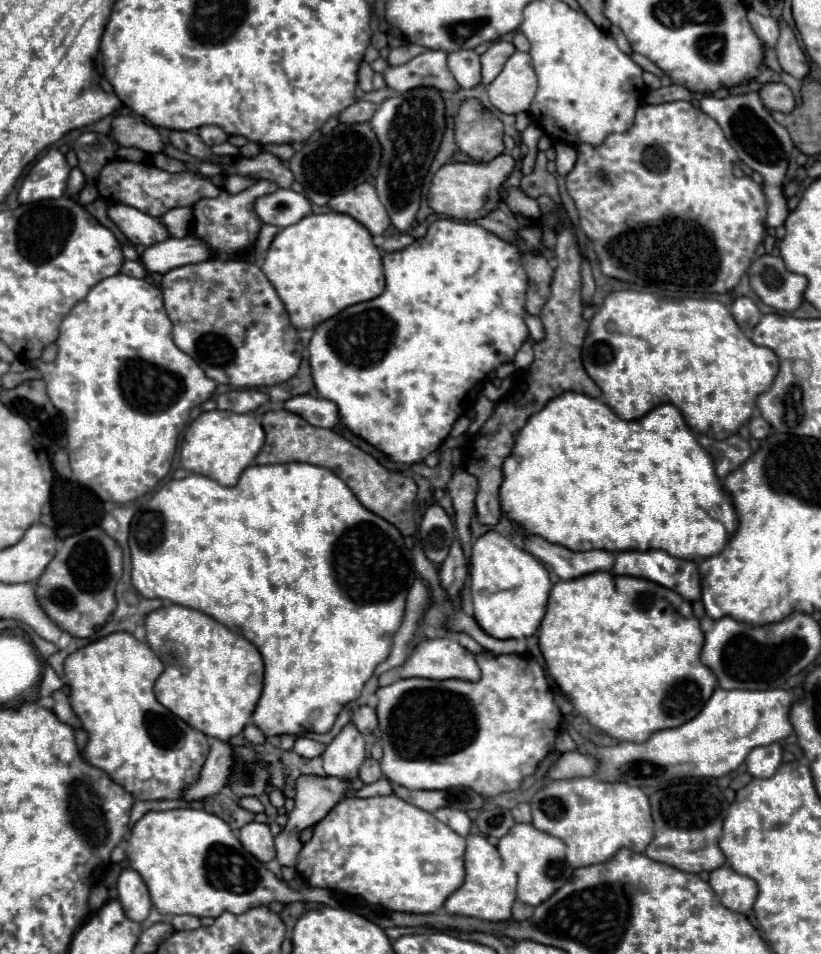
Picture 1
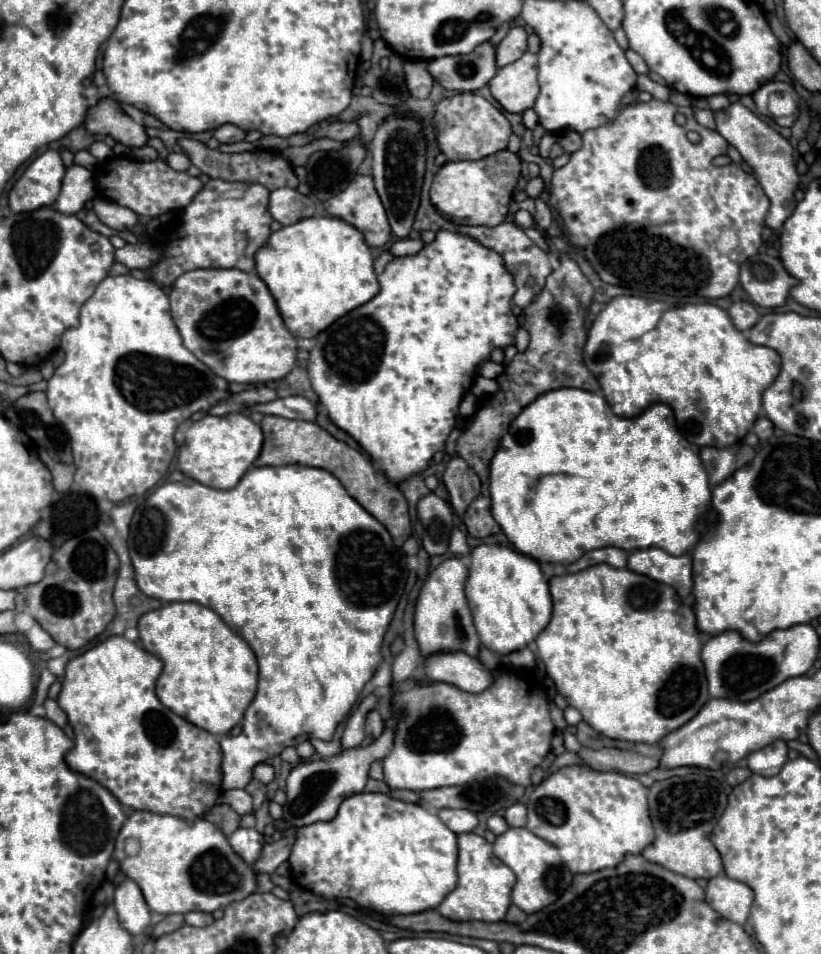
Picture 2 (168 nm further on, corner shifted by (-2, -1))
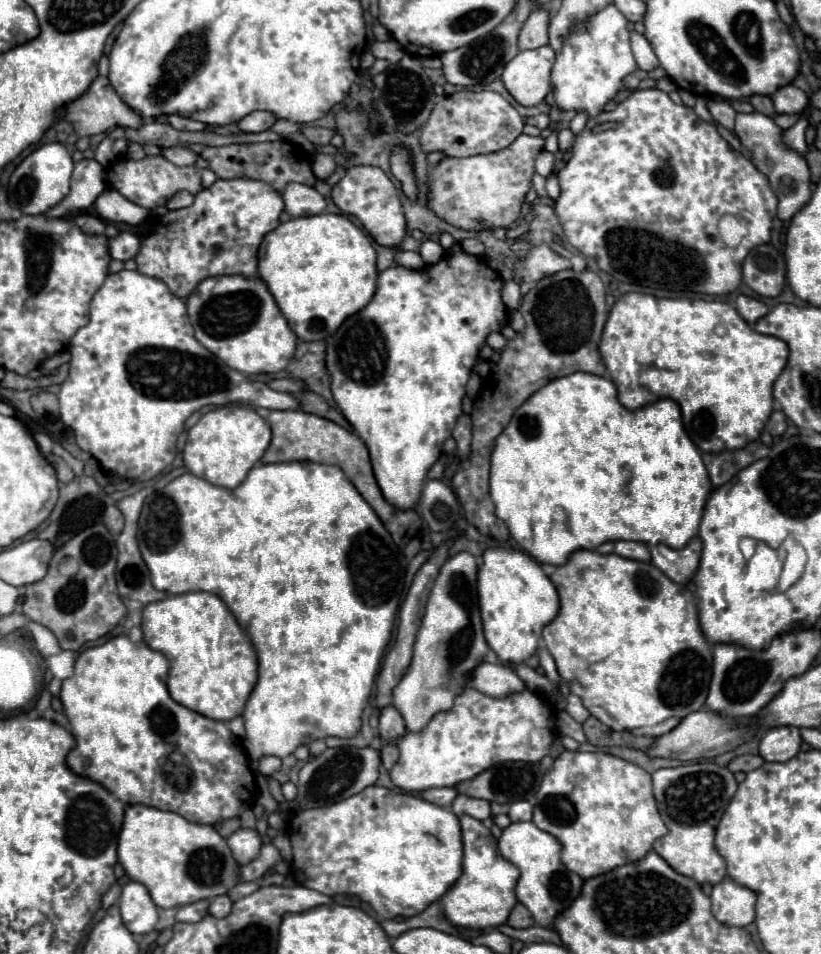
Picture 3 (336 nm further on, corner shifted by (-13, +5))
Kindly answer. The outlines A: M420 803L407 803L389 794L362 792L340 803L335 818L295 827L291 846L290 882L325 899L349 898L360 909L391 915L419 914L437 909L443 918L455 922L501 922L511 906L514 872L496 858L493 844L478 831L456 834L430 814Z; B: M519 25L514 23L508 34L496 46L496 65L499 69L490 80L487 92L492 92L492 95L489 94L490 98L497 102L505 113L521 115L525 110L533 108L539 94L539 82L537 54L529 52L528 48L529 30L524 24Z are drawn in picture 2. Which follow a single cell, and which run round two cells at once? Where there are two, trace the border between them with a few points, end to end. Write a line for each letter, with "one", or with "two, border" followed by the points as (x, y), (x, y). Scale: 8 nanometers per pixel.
A: two, border (457, 835), (457, 880), (453, 888), (438, 904), (437, 908)
B: two, border (528, 51), (518, 59), (507, 63), (499, 69)

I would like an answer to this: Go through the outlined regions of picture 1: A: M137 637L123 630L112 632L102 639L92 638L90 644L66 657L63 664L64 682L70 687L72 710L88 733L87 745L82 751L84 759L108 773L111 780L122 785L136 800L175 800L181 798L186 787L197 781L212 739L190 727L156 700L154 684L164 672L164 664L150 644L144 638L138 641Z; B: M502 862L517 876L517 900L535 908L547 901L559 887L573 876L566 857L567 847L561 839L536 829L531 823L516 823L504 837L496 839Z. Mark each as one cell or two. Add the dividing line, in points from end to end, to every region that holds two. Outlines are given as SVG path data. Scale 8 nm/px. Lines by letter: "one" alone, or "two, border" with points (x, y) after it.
A: one
B: one

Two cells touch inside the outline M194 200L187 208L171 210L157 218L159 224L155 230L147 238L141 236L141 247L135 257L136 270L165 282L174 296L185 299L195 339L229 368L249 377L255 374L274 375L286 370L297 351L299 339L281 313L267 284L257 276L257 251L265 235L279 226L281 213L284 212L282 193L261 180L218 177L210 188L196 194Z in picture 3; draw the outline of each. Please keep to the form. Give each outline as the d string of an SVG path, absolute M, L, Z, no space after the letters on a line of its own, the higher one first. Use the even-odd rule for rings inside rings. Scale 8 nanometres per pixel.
M218 177L210 188L204 188L196 194L194 200L187 208L171 210L163 217L157 218L159 224L155 226L155 230L147 238L141 236L141 247L135 257L136 270L145 276L165 282L169 291L182 299L186 299L201 280L209 279L211 276L238 274L254 277L257 275L257 251L265 235L279 226L281 213L284 212L282 193L276 192L271 184L244 177L236 179Z
M211 276L201 280L185 302L195 339L229 368L246 376L282 372L297 351L298 336L260 276Z

